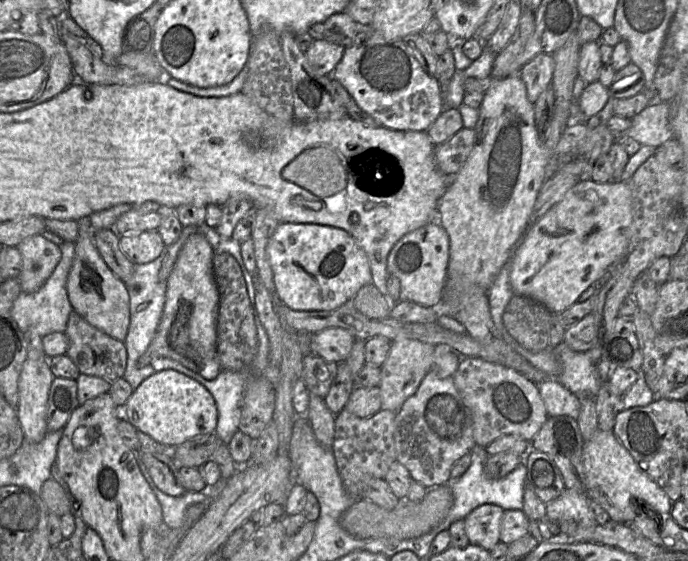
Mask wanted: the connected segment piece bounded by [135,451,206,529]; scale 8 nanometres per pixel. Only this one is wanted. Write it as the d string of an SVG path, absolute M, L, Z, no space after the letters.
M140 452L136 453L136 462L139 469L154 492L157 500L162 508L162 516L164 524L170 529L179 528L184 519L186 509L197 503L201 503L206 499L206 490L200 492L185 492L180 496L170 496L162 492L154 483L150 476Z

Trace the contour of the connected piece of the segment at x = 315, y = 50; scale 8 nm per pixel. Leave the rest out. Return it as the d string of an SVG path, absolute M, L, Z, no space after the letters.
M325 39L314 40L305 52L312 71L317 75L332 74L346 47Z

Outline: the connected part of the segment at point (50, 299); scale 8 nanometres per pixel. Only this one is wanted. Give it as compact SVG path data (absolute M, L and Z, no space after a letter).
M64 241L61 244L60 249L61 249L61 259L59 263L56 265L50 277L46 280L46 282L41 286L39 290L37 290L34 293L21 292L18 298L14 301L13 306L11 308L11 315L15 320L15 322L17 323L18 328L25 336L25 340L27 342L27 351L28 351L28 340L30 336L43 337L53 332L64 332L66 329L69 315L73 311L68 299L66 283L69 271L73 263L74 243L69 241Z

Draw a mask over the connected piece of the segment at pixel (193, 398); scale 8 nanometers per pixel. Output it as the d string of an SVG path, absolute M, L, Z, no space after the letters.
M172 369L155 371L146 378L133 390L122 413L136 430L159 443L172 446L215 432L218 421L216 403L211 393L196 380Z

